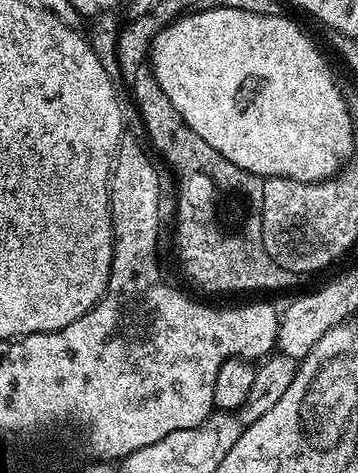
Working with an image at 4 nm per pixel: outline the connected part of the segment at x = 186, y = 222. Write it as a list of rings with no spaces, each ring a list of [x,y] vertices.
[[[143,71],[132,84],[134,105],[142,112],[142,125],[150,136],[149,148],[159,153],[174,168],[178,176],[178,261],[182,269],[202,289],[210,293],[246,293],[248,291],[274,291],[284,289],[309,278],[305,270],[290,270],[272,261],[263,243],[262,182],[263,178],[236,167],[216,147],[208,147],[188,123],[172,107],[172,99],[164,95],[153,72]]]

